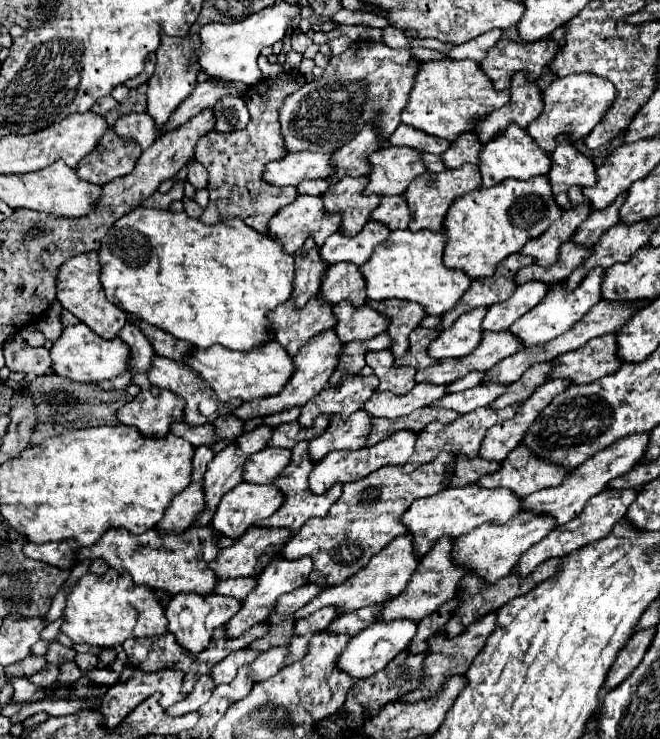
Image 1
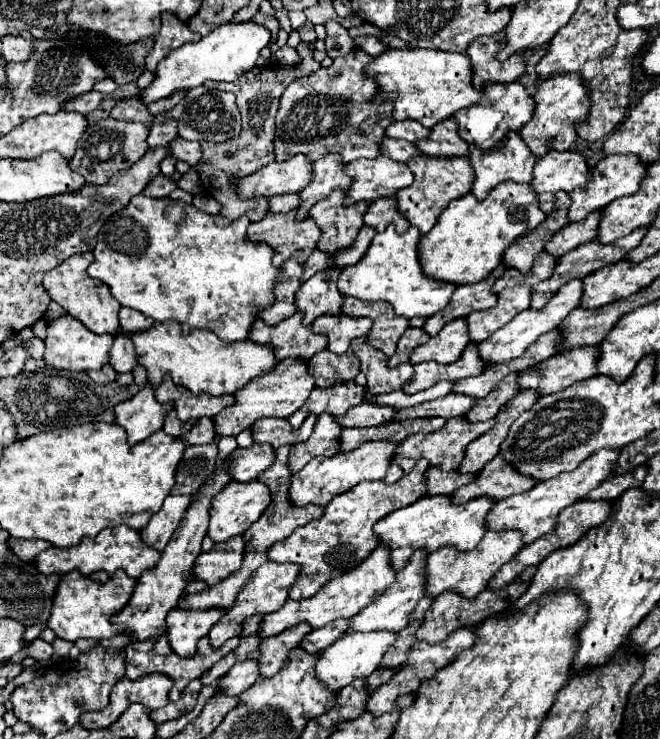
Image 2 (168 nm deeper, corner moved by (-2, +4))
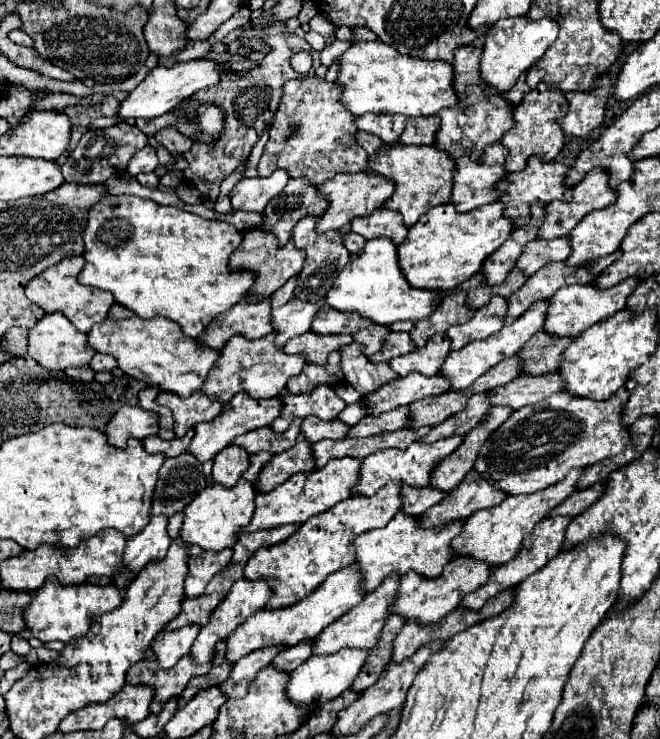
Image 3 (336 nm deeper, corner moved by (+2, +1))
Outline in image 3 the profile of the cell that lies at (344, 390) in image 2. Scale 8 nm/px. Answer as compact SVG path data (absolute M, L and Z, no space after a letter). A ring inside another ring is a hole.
M316 386L312 392L306 394L284 392L280 398L282 398L282 412L270 424L274 432L288 430L292 418L316 416L320 420L334 420L346 406L330 386Z

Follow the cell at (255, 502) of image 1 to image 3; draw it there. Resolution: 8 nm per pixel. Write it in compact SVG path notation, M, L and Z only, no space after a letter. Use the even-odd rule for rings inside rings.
M240 478L236 486L224 488L220 484L206 486L186 508L184 522L180 528L180 538L188 544L198 544L202 550L224 550L236 542L236 536L242 528L248 526L254 514L254 486Z

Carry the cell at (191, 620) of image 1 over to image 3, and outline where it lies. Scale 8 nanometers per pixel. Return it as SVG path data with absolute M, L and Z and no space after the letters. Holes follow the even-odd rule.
M184 626L176 632L160 632L150 644L158 664L162 668L172 668L182 656L190 652L190 646L198 636L198 632L200 626Z

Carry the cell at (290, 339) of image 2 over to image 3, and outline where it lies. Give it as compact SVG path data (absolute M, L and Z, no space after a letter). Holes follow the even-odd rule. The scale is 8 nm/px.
M274 332L258 338L258 340L244 340L242 336L232 336L222 348L216 364L208 372L208 380L202 386L202 392L212 400L228 404L234 394L246 392L252 398L274 398L280 396L288 378L300 374L304 366L304 356L288 356L282 348L274 344Z

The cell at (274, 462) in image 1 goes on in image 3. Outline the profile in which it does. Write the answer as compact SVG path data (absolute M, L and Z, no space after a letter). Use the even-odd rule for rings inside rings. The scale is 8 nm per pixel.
M228 446L224 450L220 450L214 456L214 466L212 466L212 478L214 482L222 484L222 486L234 486L238 482L238 478L242 476L242 472L248 468L248 452L244 452L244 448L236 448L236 446Z

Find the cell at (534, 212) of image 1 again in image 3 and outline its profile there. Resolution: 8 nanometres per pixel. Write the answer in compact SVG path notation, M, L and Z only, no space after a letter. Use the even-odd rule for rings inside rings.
M492 202L458 214L452 204L442 204L420 216L418 224L408 228L404 244L398 246L398 262L404 278L412 288L448 292L472 278L484 260L508 240L514 230L512 220L504 220L502 204Z

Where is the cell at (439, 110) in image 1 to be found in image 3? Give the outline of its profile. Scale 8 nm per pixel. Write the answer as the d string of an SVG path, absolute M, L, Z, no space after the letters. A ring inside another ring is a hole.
M352 42L352 46L338 56L338 78L342 86L340 102L354 114L404 114L404 116L434 116L442 108L456 104L452 88L452 66L440 60L420 60L398 54L392 46L374 42Z

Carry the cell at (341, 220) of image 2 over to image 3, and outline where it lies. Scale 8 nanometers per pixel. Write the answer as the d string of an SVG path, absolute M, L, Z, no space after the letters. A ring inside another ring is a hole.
M308 216L304 220L300 220L294 228L292 228L292 242L298 250L306 252L306 260L304 260L304 268L300 272L296 290L294 290L294 298L298 300L306 300L306 302L316 302L320 298L324 298L328 294L328 288L334 284L336 276L342 272L342 268L348 264L350 260L350 252L344 248L342 240L340 240L340 232L326 232L326 234L318 234L316 232L316 218Z

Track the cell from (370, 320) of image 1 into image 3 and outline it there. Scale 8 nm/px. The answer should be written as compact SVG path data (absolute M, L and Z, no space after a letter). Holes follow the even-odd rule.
M306 332L304 336L296 336L288 340L282 348L286 354L302 354L308 364L324 366L330 352L338 350L344 344L350 344L352 336L336 334L336 336L316 336L314 332Z

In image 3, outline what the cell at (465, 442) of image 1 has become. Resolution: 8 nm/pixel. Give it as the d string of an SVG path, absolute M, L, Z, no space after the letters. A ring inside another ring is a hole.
M452 436L448 440L438 440L434 444L422 444L422 442L414 442L410 444L406 450L380 450L374 452L372 456L362 460L360 466L360 480L358 484L352 488L352 496L374 496L378 492L380 486L384 486L390 480L400 480L402 484L408 484L412 488L426 488L430 484L430 474L432 468L436 466L436 462L448 454L452 454L462 442L462 436Z

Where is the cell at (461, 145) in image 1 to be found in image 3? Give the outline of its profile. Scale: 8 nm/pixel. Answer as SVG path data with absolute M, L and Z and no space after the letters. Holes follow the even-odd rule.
M420 116L420 118L408 118L404 132L400 136L402 144L418 144L418 146L430 146L432 136L436 134L436 128L440 126L438 116Z

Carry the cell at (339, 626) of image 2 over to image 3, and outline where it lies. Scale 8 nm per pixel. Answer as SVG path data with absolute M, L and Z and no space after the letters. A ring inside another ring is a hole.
M312 642L308 644L298 644L296 648L286 648L280 654L276 654L276 658L272 660L272 666L280 672L292 672L294 668L298 668L308 656L312 656Z

